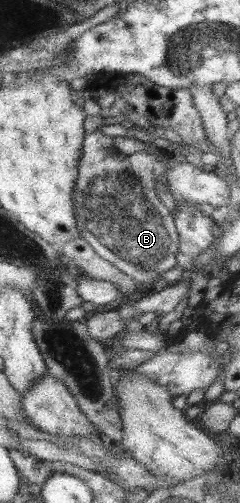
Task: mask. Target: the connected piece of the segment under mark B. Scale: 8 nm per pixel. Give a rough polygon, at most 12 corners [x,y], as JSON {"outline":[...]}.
{"outline":[[85,134],[72,193],[95,253],[137,285],[177,266],[168,165]]}

